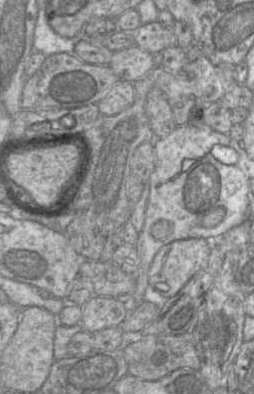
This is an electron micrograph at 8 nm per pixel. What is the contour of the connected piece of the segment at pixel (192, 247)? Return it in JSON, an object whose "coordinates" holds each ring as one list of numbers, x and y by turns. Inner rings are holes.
{"coordinates":[[203,238,173,241,154,256,148,284,169,299,174,297,207,262,213,242]]}

